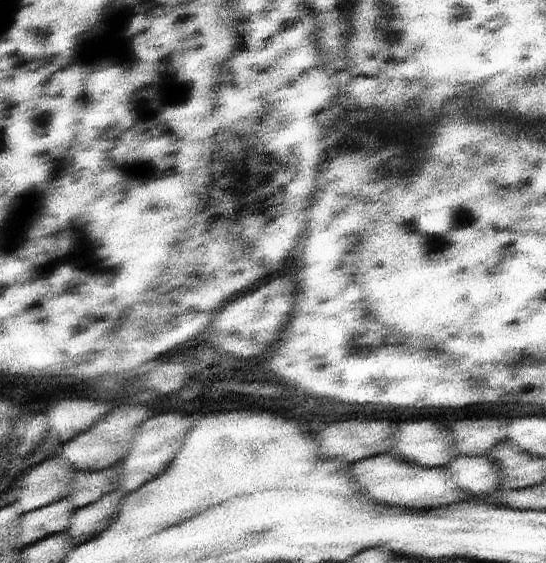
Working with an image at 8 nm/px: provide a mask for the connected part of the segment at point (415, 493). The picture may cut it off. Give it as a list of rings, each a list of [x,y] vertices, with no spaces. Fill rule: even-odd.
[[[393,453],[378,454],[357,461],[352,467],[352,475],[358,485],[364,481],[364,491],[372,495],[374,501],[380,499],[380,503],[386,503],[392,507],[409,510],[436,509],[450,503],[466,501],[471,497],[470,493],[462,491],[454,483],[452,473],[446,469],[445,465],[432,468],[422,467]]]

